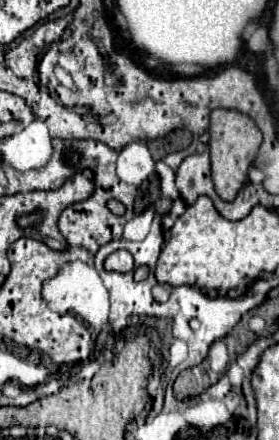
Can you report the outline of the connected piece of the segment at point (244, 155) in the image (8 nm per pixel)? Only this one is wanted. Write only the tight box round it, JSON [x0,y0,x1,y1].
[209,108,263,202]

